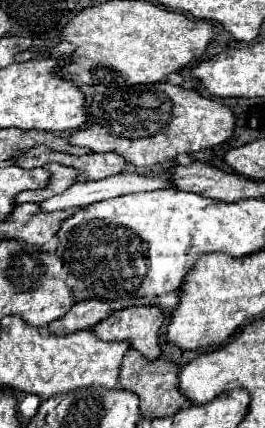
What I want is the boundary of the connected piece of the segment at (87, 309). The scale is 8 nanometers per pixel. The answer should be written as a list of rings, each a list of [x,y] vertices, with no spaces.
[[[98,298],[76,302],[74,308],[62,320],[54,320],[54,324],[50,324],[50,332],[56,336],[66,336],[78,330],[92,328],[94,324],[98,324],[98,320],[104,320],[110,314],[110,306]]]

